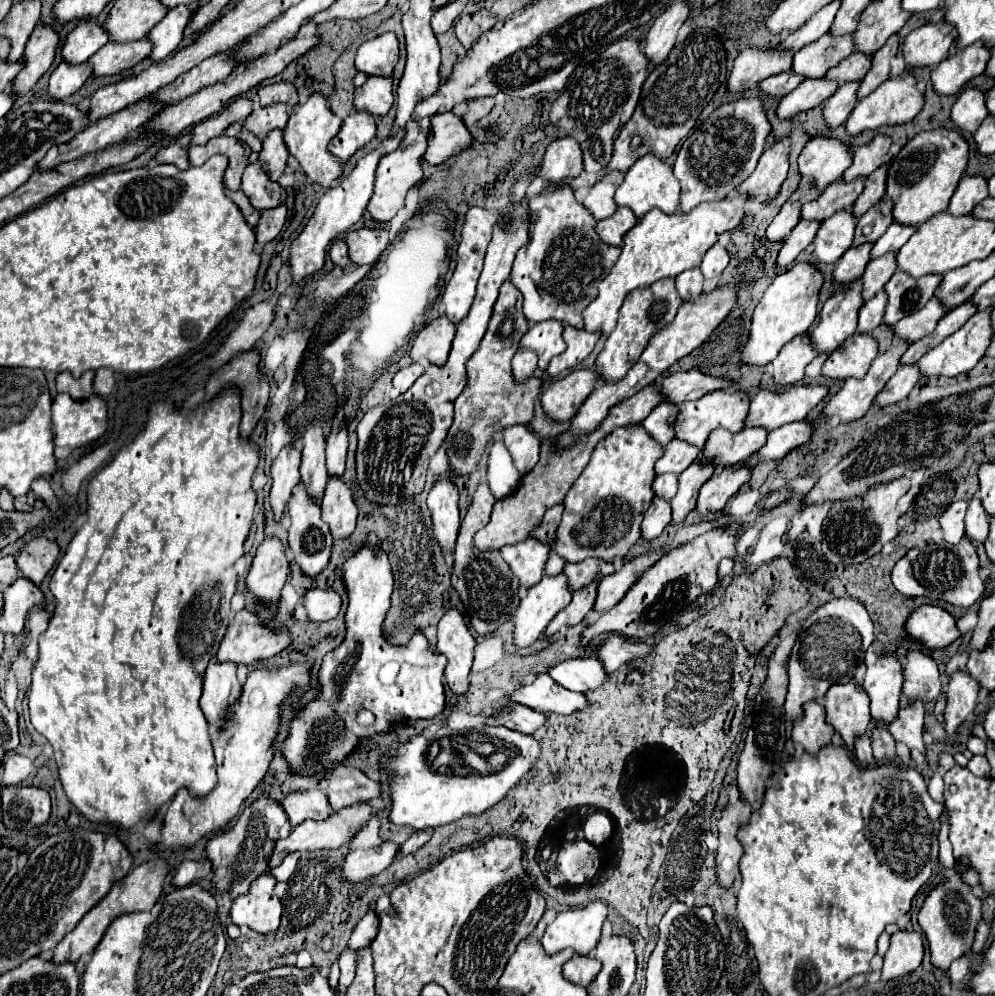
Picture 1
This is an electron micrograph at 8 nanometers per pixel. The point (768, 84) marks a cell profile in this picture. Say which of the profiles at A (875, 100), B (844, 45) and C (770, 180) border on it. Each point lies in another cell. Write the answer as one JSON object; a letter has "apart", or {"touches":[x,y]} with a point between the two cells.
{"A":"apart","B":{"touches":[796,74]},"C":"apart"}

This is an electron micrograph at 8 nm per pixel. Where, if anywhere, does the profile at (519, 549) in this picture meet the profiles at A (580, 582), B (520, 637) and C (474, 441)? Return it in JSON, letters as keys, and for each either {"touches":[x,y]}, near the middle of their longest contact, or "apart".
{"A":"apart","B":{"touches":[535,584]},"C":"apart"}

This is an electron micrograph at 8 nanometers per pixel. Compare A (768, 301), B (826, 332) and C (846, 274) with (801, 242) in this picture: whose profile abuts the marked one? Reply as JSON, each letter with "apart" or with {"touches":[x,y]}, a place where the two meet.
{"A":{"touches":[788,267]},"B":"apart","C":"apart"}

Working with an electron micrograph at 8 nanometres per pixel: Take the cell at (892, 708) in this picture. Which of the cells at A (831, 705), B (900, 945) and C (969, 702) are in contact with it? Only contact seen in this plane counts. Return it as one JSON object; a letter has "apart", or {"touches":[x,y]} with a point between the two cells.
{"A":{"touches":[868,707]},"B":"apart","C":"apart"}

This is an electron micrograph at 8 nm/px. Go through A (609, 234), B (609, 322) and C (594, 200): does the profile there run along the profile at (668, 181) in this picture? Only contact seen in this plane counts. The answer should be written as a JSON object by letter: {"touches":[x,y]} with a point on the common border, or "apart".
{"A":{"touches":[630,209]},"B":{"touches":[659,210]},"C":{"touches":[616,190]}}

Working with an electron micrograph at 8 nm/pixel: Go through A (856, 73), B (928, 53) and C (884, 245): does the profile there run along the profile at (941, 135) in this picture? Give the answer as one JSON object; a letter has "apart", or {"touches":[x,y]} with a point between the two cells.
{"A":"apart","B":"apart","C":{"touches":[904,224]}}

